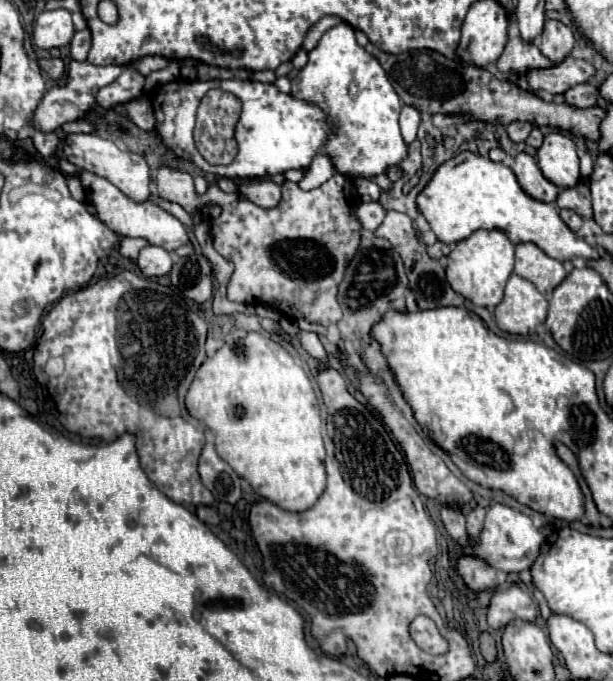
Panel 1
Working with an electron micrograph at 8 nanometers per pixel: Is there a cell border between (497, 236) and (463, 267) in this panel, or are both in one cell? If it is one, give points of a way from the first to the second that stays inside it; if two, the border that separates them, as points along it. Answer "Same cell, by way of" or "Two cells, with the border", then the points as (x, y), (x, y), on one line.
Same cell, by way of (466, 265)

